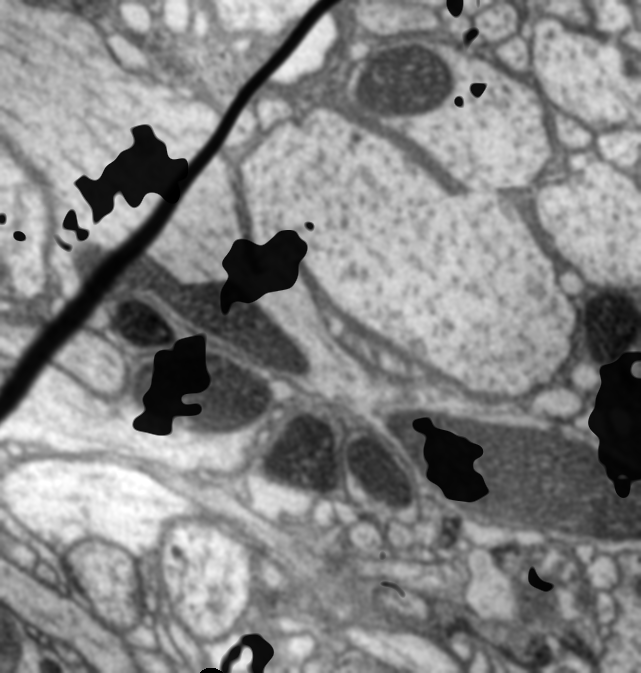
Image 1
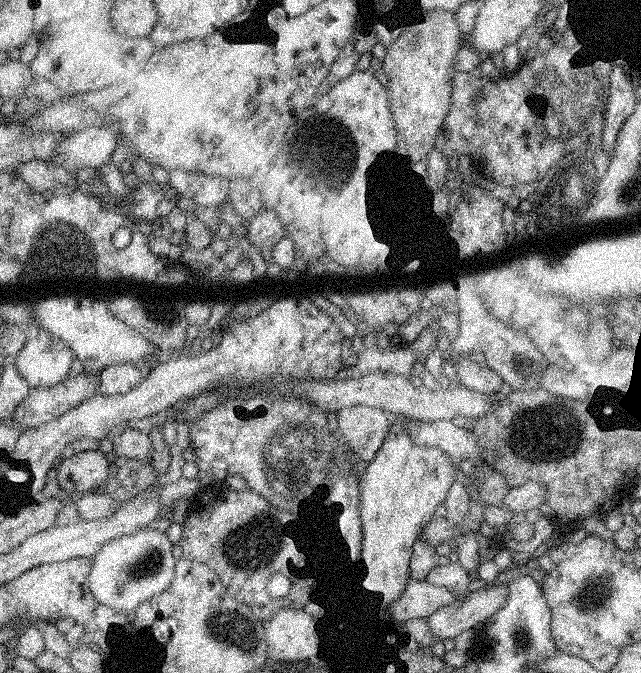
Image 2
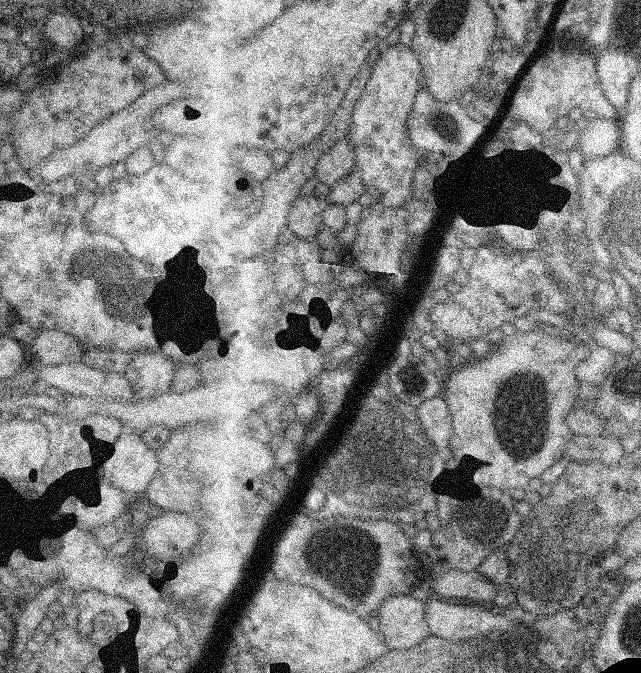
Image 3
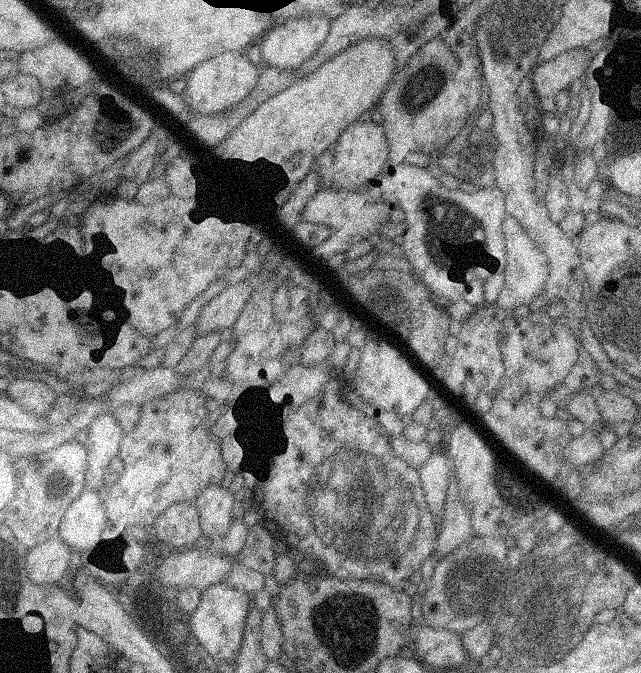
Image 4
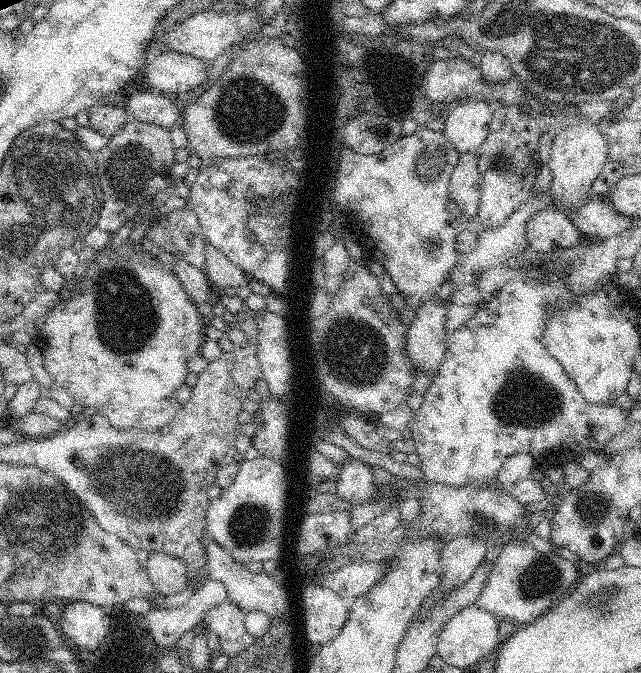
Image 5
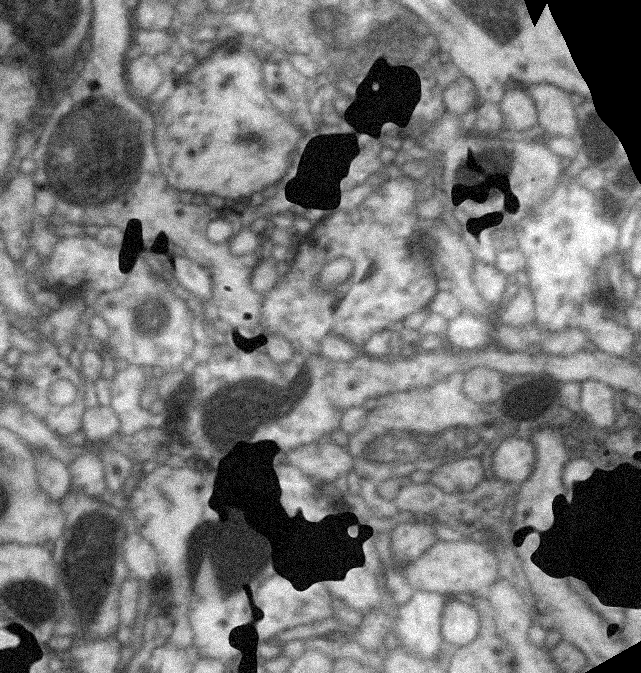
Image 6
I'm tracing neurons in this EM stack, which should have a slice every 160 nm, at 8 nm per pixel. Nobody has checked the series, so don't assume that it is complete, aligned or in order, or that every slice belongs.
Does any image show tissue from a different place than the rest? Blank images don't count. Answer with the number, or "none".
1

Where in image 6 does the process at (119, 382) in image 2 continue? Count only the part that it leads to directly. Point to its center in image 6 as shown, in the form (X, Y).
(464, 331)

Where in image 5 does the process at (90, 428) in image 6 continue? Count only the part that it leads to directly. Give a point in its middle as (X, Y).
(355, 485)

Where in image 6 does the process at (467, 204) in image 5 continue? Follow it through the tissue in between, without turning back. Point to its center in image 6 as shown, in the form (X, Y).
(458, 475)

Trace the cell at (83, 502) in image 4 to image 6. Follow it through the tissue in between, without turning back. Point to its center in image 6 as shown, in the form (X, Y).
(513, 459)

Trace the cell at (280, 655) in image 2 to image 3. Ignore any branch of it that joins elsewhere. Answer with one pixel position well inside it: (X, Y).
(405, 624)

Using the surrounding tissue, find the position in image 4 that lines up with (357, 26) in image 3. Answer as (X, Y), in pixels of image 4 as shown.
(325, 116)

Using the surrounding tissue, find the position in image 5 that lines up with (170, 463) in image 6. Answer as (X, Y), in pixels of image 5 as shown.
(412, 434)

